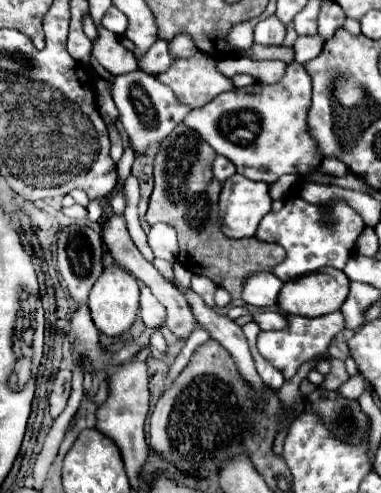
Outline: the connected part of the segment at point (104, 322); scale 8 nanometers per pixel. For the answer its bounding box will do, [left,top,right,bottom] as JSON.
[88,266,138,336]

